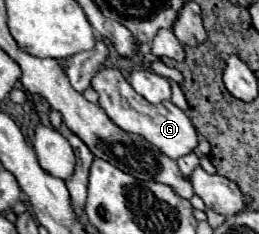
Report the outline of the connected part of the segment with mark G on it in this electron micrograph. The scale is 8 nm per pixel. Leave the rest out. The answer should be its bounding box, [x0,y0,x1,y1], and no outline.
[92,68,198,160]

